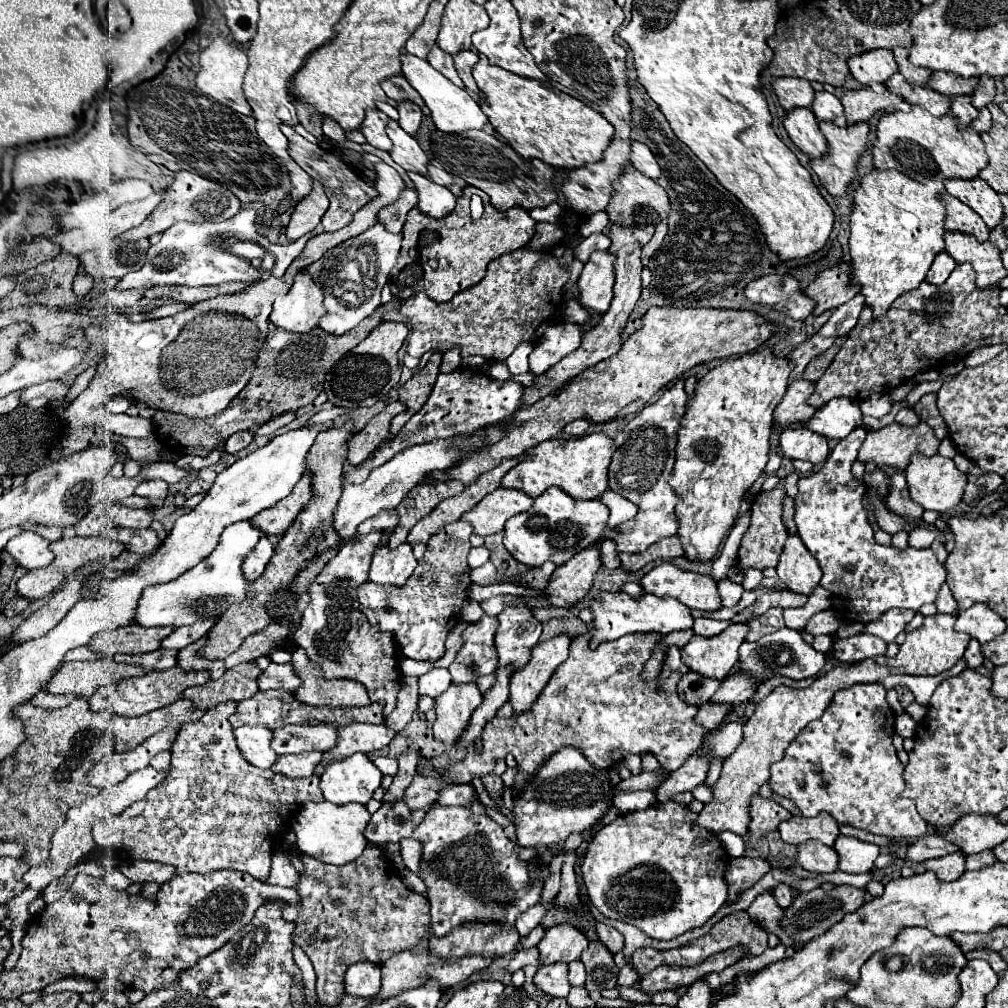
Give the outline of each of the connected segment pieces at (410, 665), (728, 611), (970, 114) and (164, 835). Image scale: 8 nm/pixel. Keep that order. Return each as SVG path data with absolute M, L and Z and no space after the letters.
M404 658L400 670L404 676L422 676L434 668L434 662L416 662L412 658Z
M718 608L718 610L714 610L714 612L705 612L701 610L692 610L692 615L696 618L700 617L711 617L711 618L720 618L720 620L730 620L732 616L736 614L736 608Z
M954 96L950 110L956 116L960 128L970 126L970 122L978 116L978 110L974 110L972 104L970 104L970 96Z
M220 704L210 708L198 722L188 722L178 732L178 740L174 740L172 764L168 776L158 788L152 788L146 794L146 800L132 804L122 814L112 816L108 820L100 820L92 828L92 836L96 846L108 848L121 854L126 852L128 860L152 860L160 864L170 864L176 868L174 876L184 872L208 874L224 868L248 872L260 882L268 880L272 852L282 844L288 824L296 814L296 808L304 802L322 802L320 776L310 776L302 780L294 780L272 770L262 770L252 766L236 746L236 738L232 734L232 726L228 716L236 712L236 704Z

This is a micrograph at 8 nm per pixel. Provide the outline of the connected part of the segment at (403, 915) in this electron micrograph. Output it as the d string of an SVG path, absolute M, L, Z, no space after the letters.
M372 844L362 852L362 856L346 866L332 866L322 864L310 856L300 856L304 862L304 872L300 874L298 892L302 902L298 906L288 904L282 912L284 920L296 924L294 930L294 944L300 944L316 970L316 990L322 998L322 1004L338 1004L338 998L344 994L344 972L354 962L374 962L384 964L390 956L412 950L414 944L422 940L422 936L430 934L430 904L424 896L408 890L400 880L398 872L380 856L382 852L376 850Z

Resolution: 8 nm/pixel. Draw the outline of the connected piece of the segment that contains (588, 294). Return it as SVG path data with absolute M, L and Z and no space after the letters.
M594 252L584 264L578 278L580 304L594 310L596 314L606 314L612 302L614 286L614 256L610 252Z

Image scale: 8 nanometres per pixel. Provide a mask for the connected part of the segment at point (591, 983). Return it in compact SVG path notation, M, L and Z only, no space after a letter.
M590 942L590 946L582 952L580 958L586 966L588 978L586 978L586 990L604 990L614 988L618 980L618 968L614 964L614 954L602 944L602 942Z

